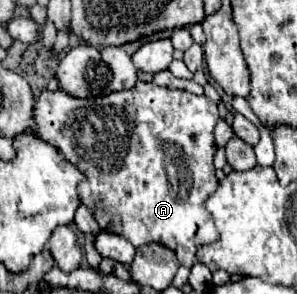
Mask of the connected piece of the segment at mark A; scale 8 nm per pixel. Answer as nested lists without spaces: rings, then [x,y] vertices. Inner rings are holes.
[[[137,81],[133,89],[89,99],[73,97],[61,89],[43,89],[35,99],[33,119],[35,127],[31,133],[53,145],[87,177],[83,183],[79,183],[79,197],[103,231],[121,235],[135,247],[145,243],[165,245],[177,253],[179,263],[185,267],[195,263],[195,253],[203,243],[213,243],[219,239],[215,221],[205,209],[207,197],[215,193],[219,185],[213,167],[213,155],[217,149],[213,129],[219,113],[217,105],[213,109],[213,103],[205,95],[175,91],[143,81]],[[167,165],[177,165],[175,179],[169,177]]]

